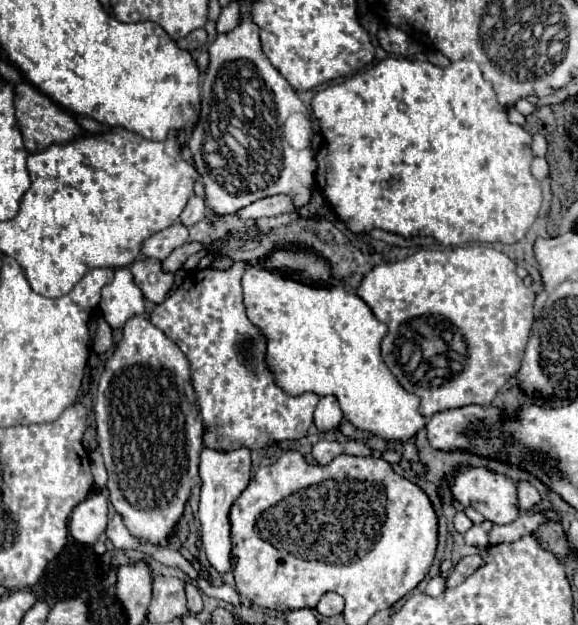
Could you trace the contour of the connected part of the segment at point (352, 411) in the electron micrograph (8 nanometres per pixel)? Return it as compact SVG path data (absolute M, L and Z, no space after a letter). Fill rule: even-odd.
M259 265L247 267L243 275L243 293L247 317L267 337L267 365L275 375L277 385L291 395L313 391L319 397L335 395L341 403L345 417L363 431L373 433L383 441L407 441L425 427L425 419L419 413L419 397L401 389L397 379L389 373L389 367L381 361L381 339L387 333L387 325L373 317L373 311L343 287L309 289L299 281L285 279L283 271L269 273Z

